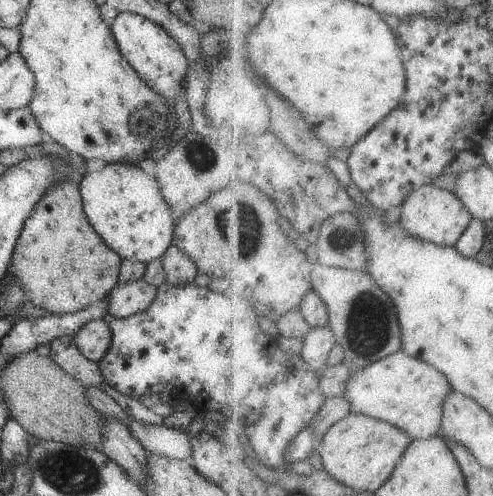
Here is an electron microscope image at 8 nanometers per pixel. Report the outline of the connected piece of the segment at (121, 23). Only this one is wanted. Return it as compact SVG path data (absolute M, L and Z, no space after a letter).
M122 12L114 17L110 30L118 44L120 54L126 62L144 80L144 84L168 100L184 95L186 90L186 76L188 72L188 58L178 42L176 42L162 26L156 22L131 12Z

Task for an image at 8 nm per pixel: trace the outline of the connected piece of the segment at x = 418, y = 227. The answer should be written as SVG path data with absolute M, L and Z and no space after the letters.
M430 183L418 188L409 196L402 206L400 221L412 236L448 247L457 246L458 240L465 235L474 219L472 210L462 202L460 196L456 196L454 191L444 190L444 188L438 188L436 184Z

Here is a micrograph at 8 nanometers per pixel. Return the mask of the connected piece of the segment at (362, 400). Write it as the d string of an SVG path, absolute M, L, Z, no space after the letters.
M400 351L354 374L345 397L352 402L353 412L389 422L420 440L442 434L446 398L452 390L455 388L445 372L428 361Z

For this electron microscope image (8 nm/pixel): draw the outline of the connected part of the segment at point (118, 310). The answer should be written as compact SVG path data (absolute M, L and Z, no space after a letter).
M144 278L116 284L108 294L107 317L128 318L150 308L156 298L156 287L148 284Z

